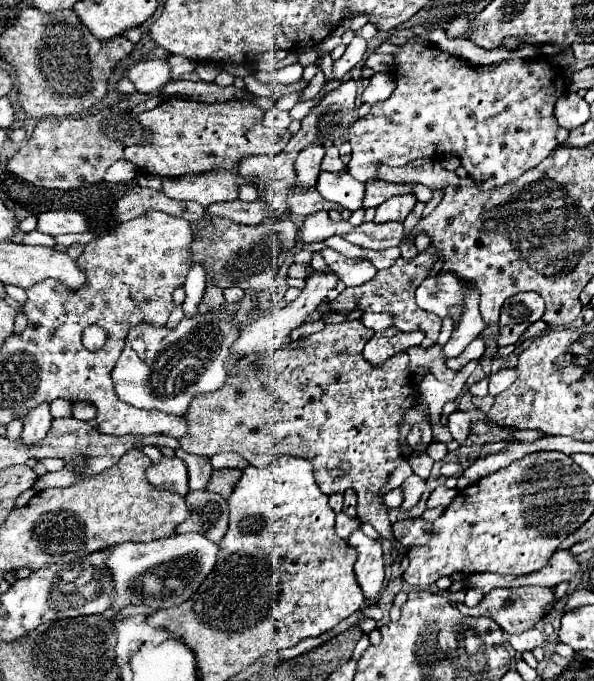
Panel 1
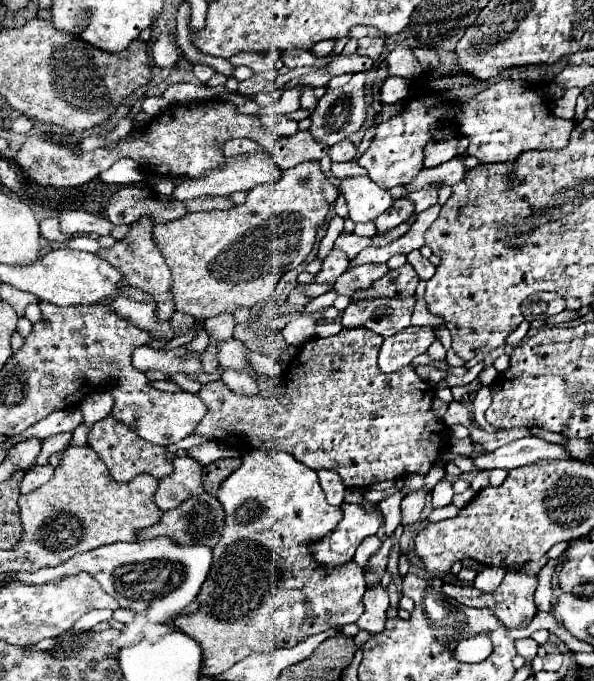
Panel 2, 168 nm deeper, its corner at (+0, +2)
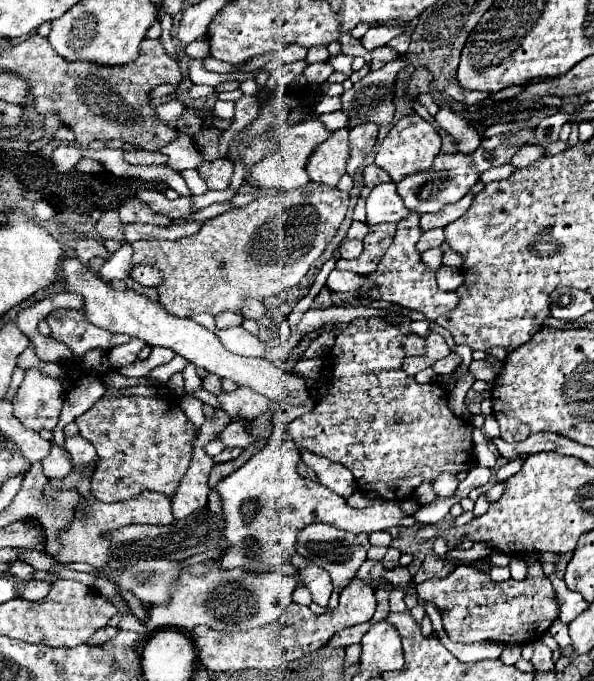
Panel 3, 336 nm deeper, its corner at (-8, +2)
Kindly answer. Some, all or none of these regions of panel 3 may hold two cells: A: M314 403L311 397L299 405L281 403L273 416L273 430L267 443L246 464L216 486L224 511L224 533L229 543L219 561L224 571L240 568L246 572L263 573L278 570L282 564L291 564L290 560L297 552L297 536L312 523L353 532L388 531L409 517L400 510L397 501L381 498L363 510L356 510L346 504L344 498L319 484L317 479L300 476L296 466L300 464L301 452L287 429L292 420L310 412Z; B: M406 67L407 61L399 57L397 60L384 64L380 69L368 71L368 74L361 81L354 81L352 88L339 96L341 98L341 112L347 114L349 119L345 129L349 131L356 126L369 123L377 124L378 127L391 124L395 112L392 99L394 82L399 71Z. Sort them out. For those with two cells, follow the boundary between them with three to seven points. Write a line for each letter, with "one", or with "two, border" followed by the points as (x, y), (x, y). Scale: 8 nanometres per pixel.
A: one
B: one

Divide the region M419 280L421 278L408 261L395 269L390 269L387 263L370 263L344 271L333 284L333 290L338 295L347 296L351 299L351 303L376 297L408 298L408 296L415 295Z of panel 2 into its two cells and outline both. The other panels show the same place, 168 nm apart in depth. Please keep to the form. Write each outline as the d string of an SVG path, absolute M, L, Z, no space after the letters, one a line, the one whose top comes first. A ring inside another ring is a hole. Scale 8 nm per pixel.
M405 262L400 267L390 269L386 276L377 280L372 289L359 291L351 298L351 303L376 297L408 298L415 295L419 280L416 270L412 264Z
M370 263L347 269L333 284L333 290L338 295L344 294L349 299L359 291L372 289L377 280L386 276L390 271L387 263Z

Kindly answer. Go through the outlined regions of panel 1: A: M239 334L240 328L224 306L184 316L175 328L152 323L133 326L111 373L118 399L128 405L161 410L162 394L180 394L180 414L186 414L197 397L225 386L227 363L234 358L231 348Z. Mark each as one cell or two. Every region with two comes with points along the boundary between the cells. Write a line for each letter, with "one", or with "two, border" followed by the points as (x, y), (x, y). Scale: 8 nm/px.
A: one

